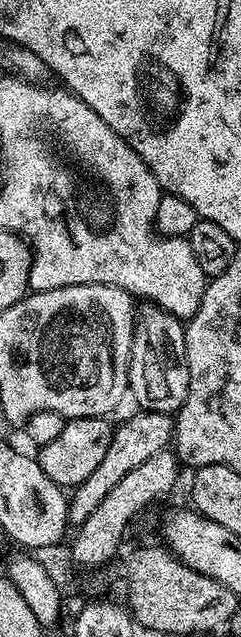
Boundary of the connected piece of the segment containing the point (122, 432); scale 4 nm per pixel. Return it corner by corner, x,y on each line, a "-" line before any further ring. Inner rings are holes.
138,409
135,412
135,415
128,416
122,424
119,422
115,426
112,442
104,452
100,465
88,476
88,481
84,481
79,487
73,488
68,499
68,519
71,524
79,525
86,521
96,511
100,501
103,501
104,497
132,469
139,468
147,461
148,457
153,457
156,453
167,450
171,446
174,438
175,416
173,414
145,409

